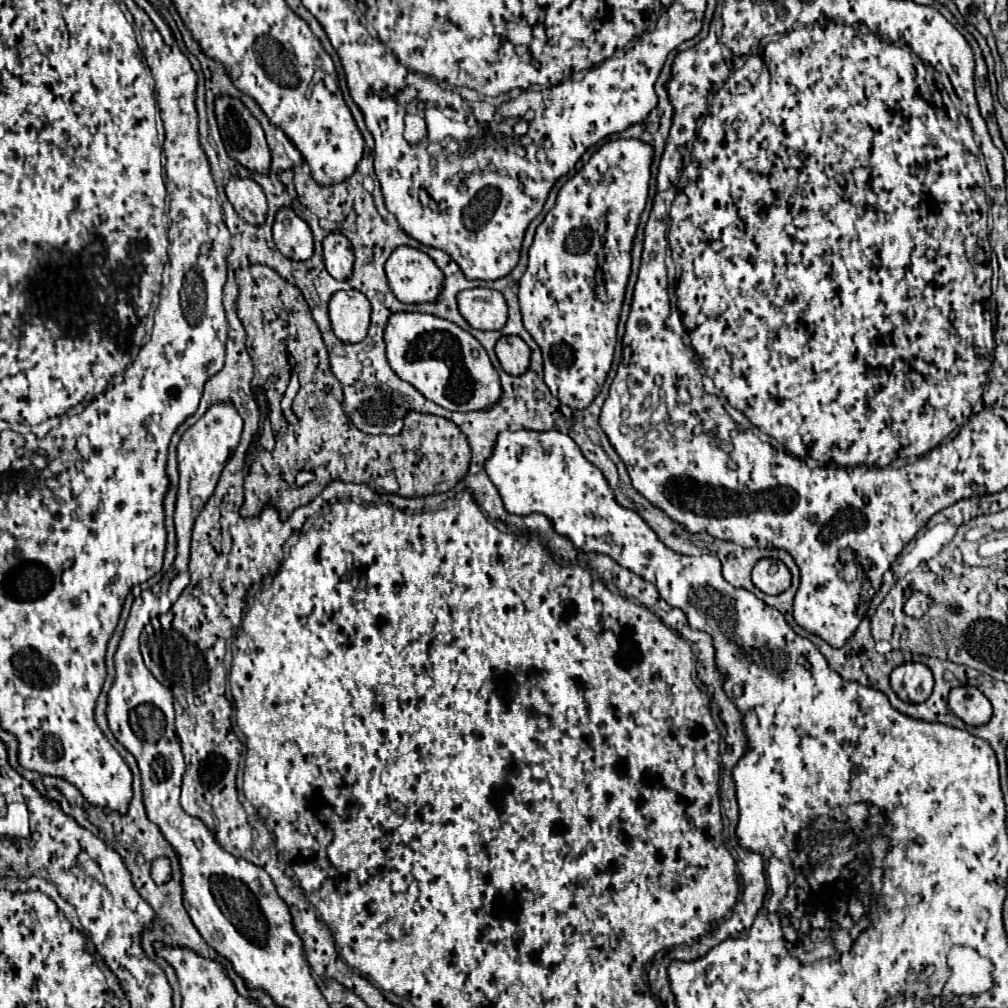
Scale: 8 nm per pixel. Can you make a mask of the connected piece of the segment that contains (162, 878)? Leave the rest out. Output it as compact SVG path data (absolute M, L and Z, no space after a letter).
M158 857L156 861L152 861L152 879L156 881L156 885L162 885L162 883L168 883L172 879L172 867L170 867L170 859L166 857Z

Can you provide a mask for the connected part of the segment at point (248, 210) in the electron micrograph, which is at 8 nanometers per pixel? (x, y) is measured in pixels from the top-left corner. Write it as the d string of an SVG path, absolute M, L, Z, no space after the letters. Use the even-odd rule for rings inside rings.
M232 177L230 183L226 185L226 195L228 195L232 207L236 209L236 213L246 223L256 225L256 227L264 225L268 205L266 205L264 191L260 189L260 185L256 185L256 181Z

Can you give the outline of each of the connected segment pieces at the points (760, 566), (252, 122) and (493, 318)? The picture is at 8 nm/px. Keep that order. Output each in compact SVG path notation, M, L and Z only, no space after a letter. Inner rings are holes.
M760 559L752 569L752 583L768 595L780 595L790 587L790 581L790 571L780 559Z
M218 97L216 101L216 119L218 119L218 127L220 127L220 135L224 141L224 147L228 151L228 155L238 161L240 165L244 165L250 171L256 171L260 175L268 175L270 169L270 149L264 137L264 131L260 127L260 123L252 117L252 113L238 101L232 97Z
M468 289L458 295L462 317L482 331L500 331L508 321L508 305L496 289Z

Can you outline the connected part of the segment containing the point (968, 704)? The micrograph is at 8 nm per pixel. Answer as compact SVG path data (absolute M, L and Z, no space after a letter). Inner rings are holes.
M970 685L950 691L950 709L966 725L986 725L992 717L992 705L986 695Z

